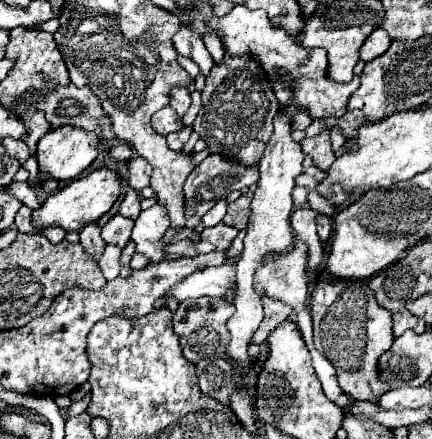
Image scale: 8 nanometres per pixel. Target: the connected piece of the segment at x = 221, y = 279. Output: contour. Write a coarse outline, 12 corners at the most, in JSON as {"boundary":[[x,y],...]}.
{"boundary":[[237,262],[207,268],[187,276],[173,286],[155,308],[165,298],[193,300],[201,296],[225,296],[237,288]]}

